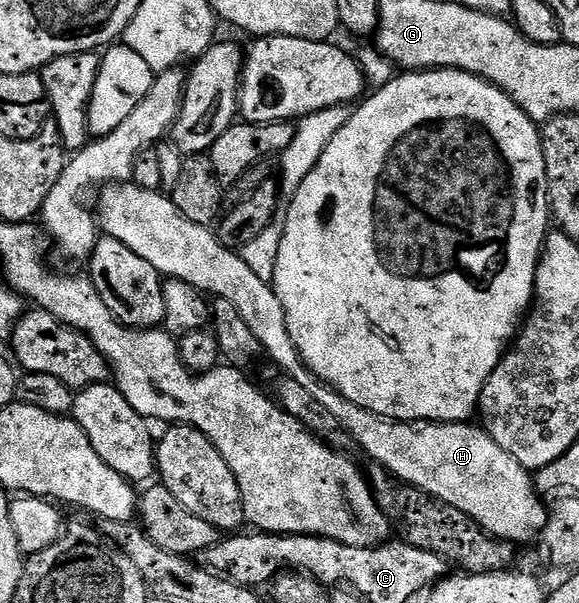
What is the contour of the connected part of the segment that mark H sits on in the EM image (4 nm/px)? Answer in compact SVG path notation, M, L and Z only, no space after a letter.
M131 182L107 185L99 196L98 224L104 236L112 236L118 242L130 246L130 250L134 250L138 258L146 258L146 262L150 262L150 266L154 266L154 270L158 270L161 277L181 280L196 288L201 294L209 292L209 297L231 302L234 310L242 314L250 330L254 330L254 338L258 338L263 355L269 356L281 368L279 371L283 375L294 378L294 382L299 382L321 406L326 406L326 410L334 414L337 425L348 433L349 441L353 445L357 444L372 459L373 465L386 469L389 476L395 478L401 485L418 488L427 496L462 510L462 514L469 516L489 536L495 536L498 540L519 546L519 544L530 543L535 536L537 539L543 533L548 521L549 509L546 504L544 508L543 502L540 501L543 500L541 493L536 491L529 469L523 468L518 458L506 454L506 450L502 450L502 446L498 446L498 442L494 442L494 438L489 432L484 431L483 427L475 423L472 425L472 422L442 424L430 420L391 420L342 398L342 394L335 392L330 385L323 384L304 365L299 350L294 346L294 338L290 338L290 330L286 326L286 310L282 310L282 304L278 302L271 283L258 278L258 274L254 274L254 270L246 266L243 255L229 245L222 244L219 235L209 225L190 222L190 218L181 214L178 206L174 206L172 199L163 191L151 192Z

